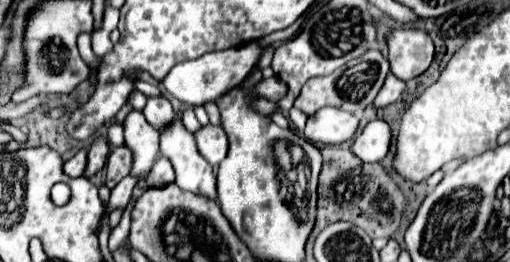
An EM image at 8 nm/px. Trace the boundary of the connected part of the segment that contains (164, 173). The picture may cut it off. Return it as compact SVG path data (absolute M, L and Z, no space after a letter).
M160 157L158 163L152 167L150 177L146 179L146 183L148 183L148 187L162 187L162 185L168 185L172 181L174 181L172 165L164 157Z

